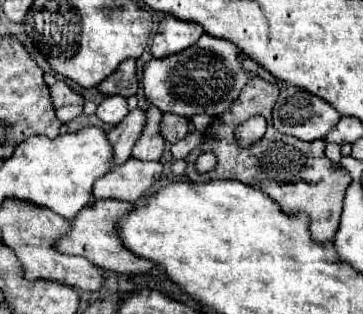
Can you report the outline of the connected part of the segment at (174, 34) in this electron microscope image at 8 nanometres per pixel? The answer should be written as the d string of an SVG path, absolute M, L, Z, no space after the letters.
M166 16L160 22L158 32L152 40L152 48L150 48L152 56L164 58L164 56L178 54L178 52L186 50L188 46L192 46L202 34L204 34L204 28L200 24L184 22L174 16Z

